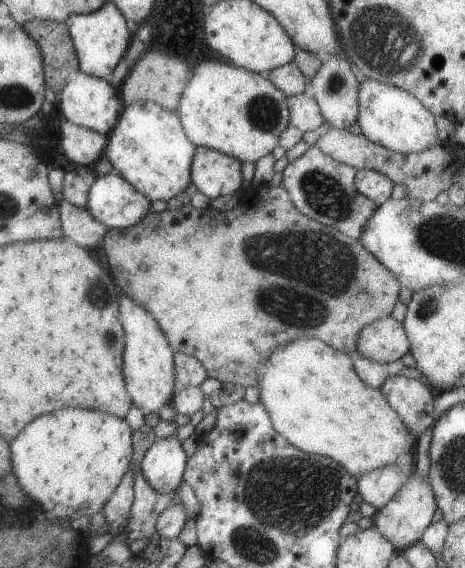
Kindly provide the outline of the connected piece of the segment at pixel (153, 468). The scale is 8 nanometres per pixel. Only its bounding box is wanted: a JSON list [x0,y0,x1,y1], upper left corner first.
[141,435,188,495]

